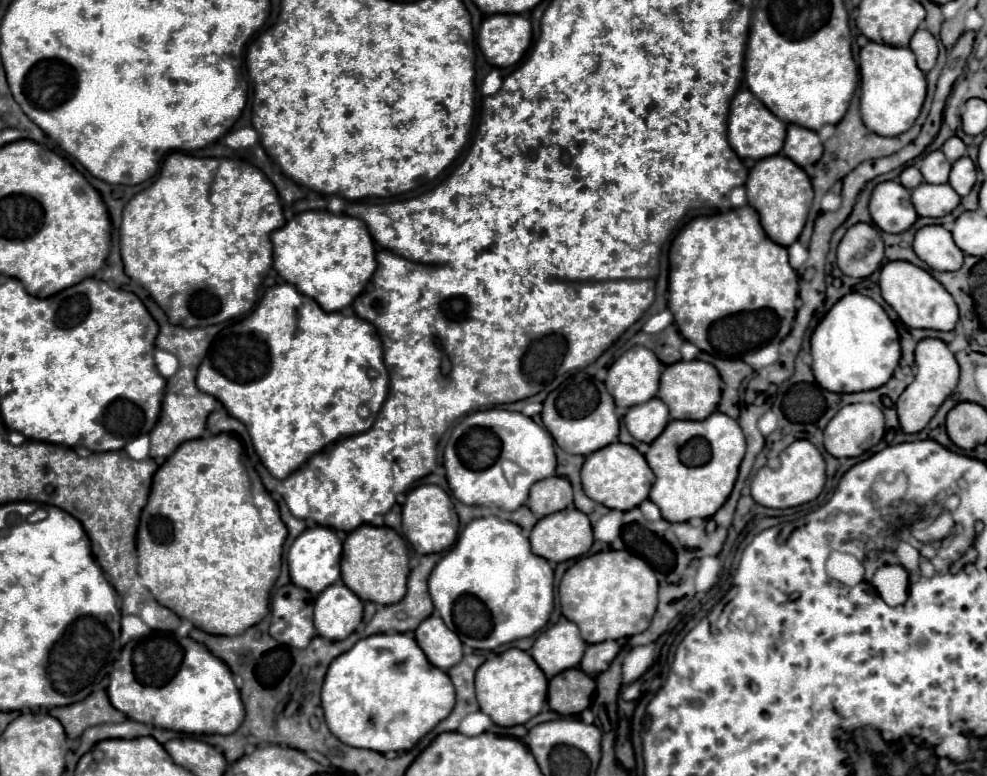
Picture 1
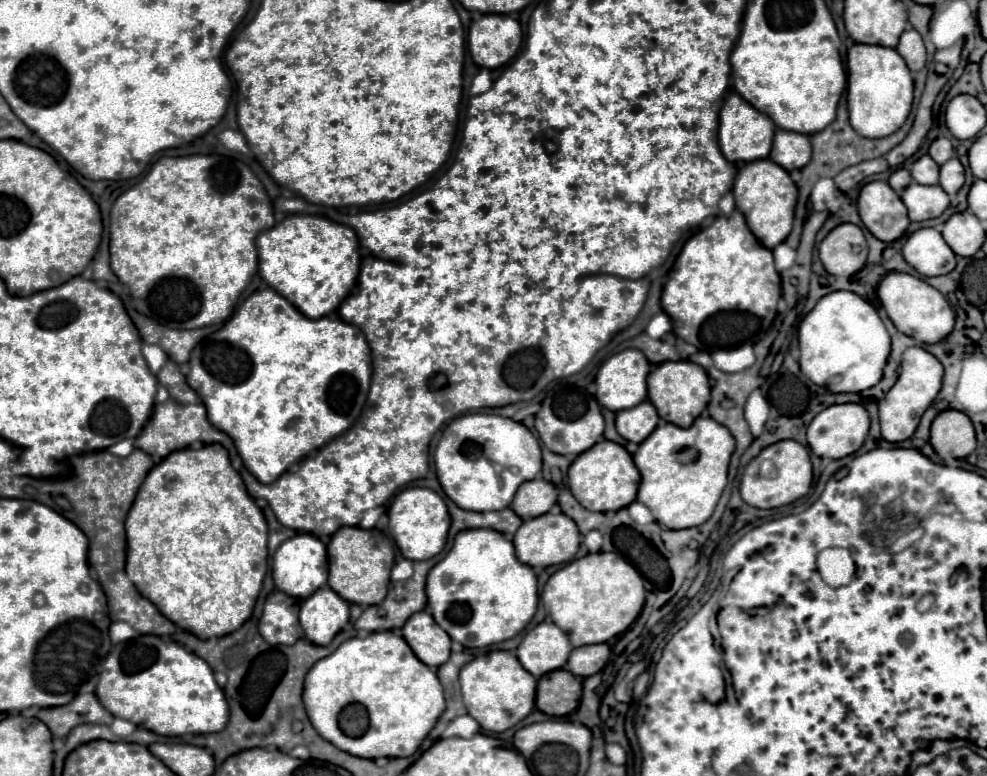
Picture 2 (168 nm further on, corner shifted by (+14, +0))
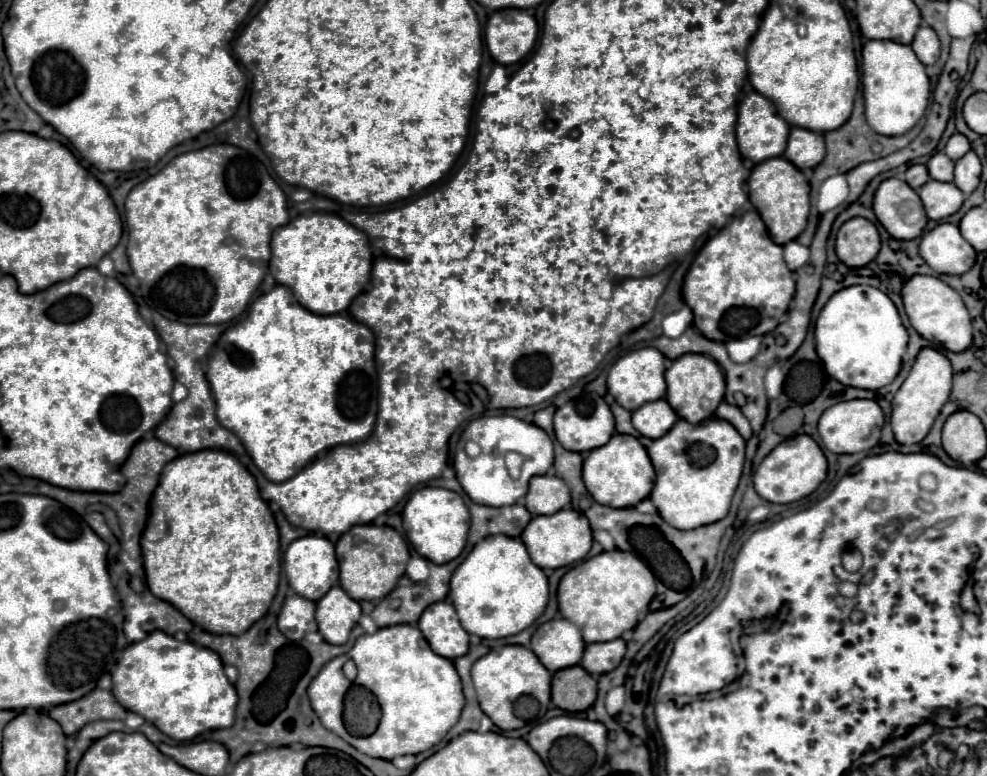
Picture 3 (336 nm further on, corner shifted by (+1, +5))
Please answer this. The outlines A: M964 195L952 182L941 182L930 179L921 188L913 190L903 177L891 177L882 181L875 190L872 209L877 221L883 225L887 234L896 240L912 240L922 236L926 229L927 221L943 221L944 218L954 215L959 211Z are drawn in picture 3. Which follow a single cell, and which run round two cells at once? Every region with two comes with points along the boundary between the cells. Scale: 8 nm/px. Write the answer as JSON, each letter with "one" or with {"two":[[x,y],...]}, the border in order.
{"A":{"two":[[916,190],[915,192],[928,218]]}}

